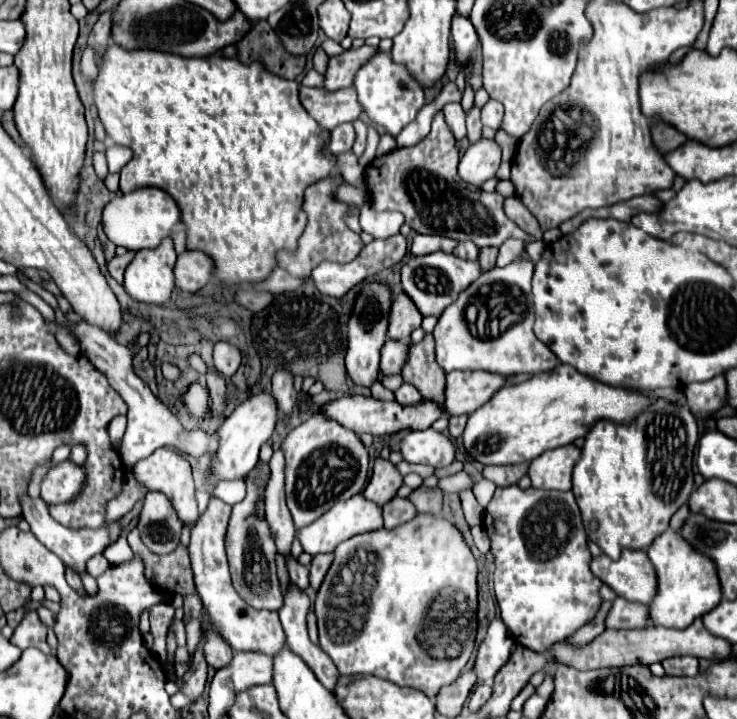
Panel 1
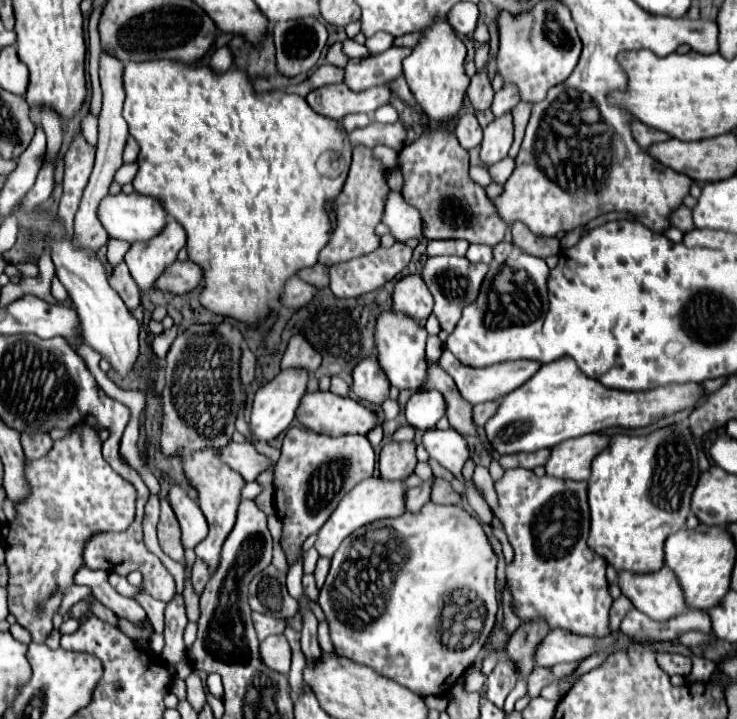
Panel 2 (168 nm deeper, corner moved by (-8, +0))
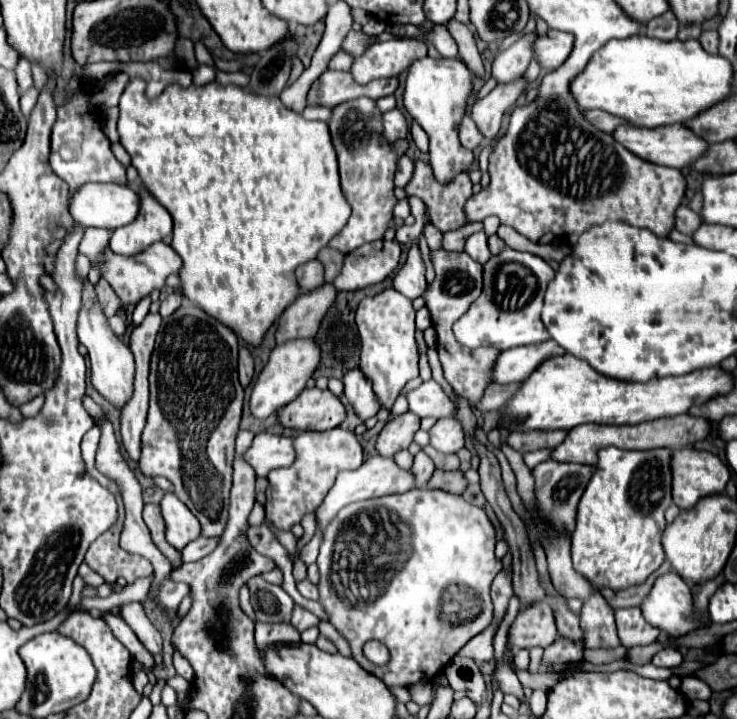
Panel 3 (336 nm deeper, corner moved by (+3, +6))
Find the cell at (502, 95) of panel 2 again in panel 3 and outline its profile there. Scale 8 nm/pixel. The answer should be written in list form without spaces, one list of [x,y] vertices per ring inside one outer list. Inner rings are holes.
[[[535,32],[523,34],[513,46],[509,46],[507,50],[501,50],[495,56],[493,76],[499,82],[511,82],[511,80],[515,80],[517,76],[521,76],[527,70],[527,66],[531,62],[531,56],[533,56],[535,38],[537,38]]]

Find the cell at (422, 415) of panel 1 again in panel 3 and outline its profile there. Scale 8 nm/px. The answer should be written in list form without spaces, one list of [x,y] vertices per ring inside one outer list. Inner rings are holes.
[[[305,388],[293,402],[277,410],[277,420],[293,430],[331,430],[345,420],[345,406],[329,390]]]

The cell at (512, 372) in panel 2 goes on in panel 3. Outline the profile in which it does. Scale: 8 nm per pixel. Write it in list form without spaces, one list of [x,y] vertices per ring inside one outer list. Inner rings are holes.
[[[545,340],[541,344],[533,346],[521,346],[513,350],[501,352],[497,358],[497,364],[493,368],[493,382],[497,384],[511,384],[521,382],[533,374],[533,370],[539,366],[539,362],[545,362],[553,356],[565,356],[567,352],[557,346],[553,340]]]

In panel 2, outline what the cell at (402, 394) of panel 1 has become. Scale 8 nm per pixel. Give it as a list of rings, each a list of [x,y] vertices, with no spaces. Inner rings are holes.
[[[416,392],[406,402],[406,420],[410,426],[420,430],[430,430],[436,426],[436,422],[444,416],[446,404],[440,392]]]

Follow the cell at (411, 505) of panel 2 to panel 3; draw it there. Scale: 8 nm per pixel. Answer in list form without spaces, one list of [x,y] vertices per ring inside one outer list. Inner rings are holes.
[[[421,450],[417,456],[415,456],[415,462],[413,462],[413,476],[415,476],[415,480],[417,480],[417,488],[421,488],[421,486],[425,486],[427,484],[427,480],[431,478],[431,474],[435,472],[435,464],[433,464],[433,460]]]

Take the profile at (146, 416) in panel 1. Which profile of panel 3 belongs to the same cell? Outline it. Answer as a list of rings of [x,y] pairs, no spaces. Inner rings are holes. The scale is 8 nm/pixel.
[[[257,434],[253,446],[245,452],[245,460],[253,466],[257,476],[267,476],[275,468],[291,466],[293,458],[293,442],[285,436],[275,434]]]

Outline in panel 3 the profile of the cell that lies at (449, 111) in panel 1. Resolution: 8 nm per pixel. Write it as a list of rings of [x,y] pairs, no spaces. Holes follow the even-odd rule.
[[[465,116],[463,122],[461,122],[461,128],[459,128],[459,140],[461,140],[461,144],[463,144],[465,148],[469,148],[469,150],[475,150],[477,146],[483,144],[485,138],[481,138],[481,132],[477,130],[475,122],[471,120],[471,116]]]

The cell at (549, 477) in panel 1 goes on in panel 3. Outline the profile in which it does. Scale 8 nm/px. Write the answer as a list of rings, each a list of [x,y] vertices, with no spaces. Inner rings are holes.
[[[679,414],[673,418],[659,418],[635,426],[605,426],[605,424],[581,424],[569,430],[565,442],[553,450],[553,460],[557,462],[581,462],[581,464],[597,464],[597,450],[605,446],[617,446],[625,450],[653,450],[657,446],[693,446],[701,442],[711,432],[711,422],[705,418],[693,418],[691,414]]]

